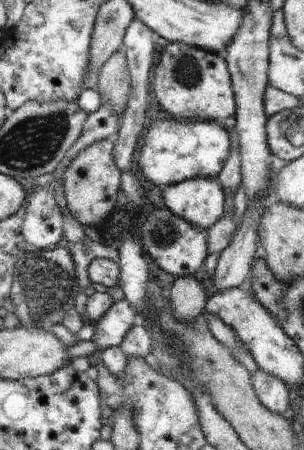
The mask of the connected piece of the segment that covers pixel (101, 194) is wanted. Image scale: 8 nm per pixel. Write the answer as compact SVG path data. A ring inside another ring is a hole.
M108 139L88 146L66 168L63 176L63 204L82 226L97 229L118 200L119 167L115 165L114 151Z

